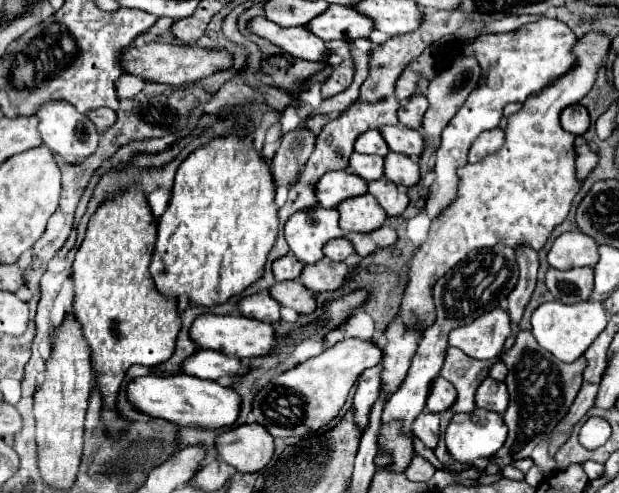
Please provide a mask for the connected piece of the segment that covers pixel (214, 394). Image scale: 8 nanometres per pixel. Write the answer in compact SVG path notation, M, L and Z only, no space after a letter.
M172 375L172 377L138 377L128 385L128 397L134 407L140 411L172 421L176 425L194 425L206 429L222 429L234 425L240 413L240 395L230 389L222 387L216 381L198 379L192 375Z

